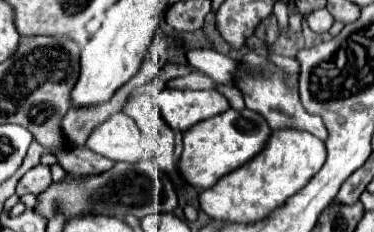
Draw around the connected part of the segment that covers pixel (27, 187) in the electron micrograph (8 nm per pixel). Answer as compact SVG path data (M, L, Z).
M37 164L31 168L17 184L17 196L25 194L41 194L51 186L51 168Z

